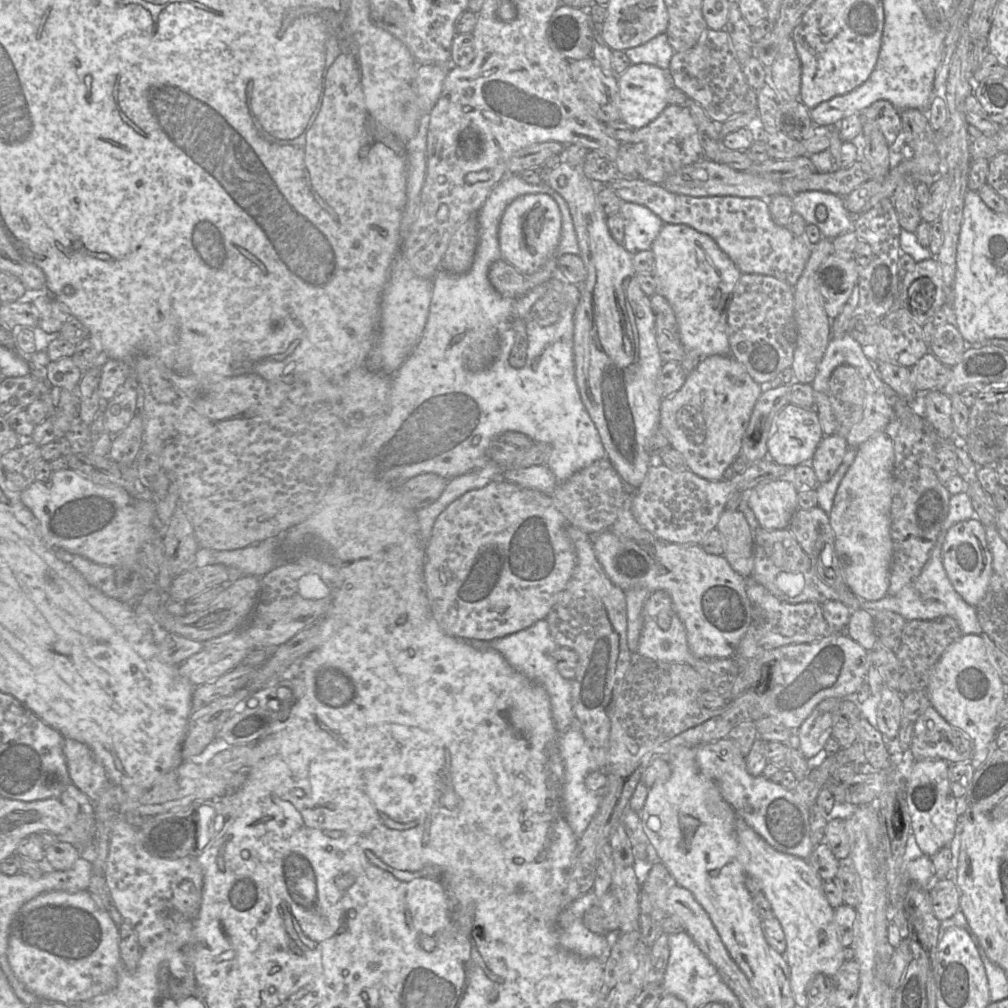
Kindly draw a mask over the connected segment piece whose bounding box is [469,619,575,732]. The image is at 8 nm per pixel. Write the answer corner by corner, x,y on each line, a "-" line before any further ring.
545,619
535,622
526,629
501,638
469,642
479,648
490,647
498,651
514,669
541,685
549,696
552,717
557,730
559,732
566,731
575,719
571,700
571,681
562,677
556,668
553,653
558,645
553,640
548,622

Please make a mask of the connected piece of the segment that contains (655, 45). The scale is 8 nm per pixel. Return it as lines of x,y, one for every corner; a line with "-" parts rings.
661,33
642,45
625,50
625,53
632,64
651,64
668,70
674,50
666,33

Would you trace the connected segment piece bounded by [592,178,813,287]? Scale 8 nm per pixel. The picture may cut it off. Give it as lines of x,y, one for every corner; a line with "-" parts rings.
615,178
606,183
599,181
592,182
594,182
594,189
597,193
603,188
609,188
622,201
647,207
661,218
663,223
685,224
700,233
710,236
743,274
771,276
794,287
810,258
813,245
810,245
804,237
795,236
787,227
776,225
771,218
769,201
767,199
734,196
692,197
672,193
662,185
656,185
641,179

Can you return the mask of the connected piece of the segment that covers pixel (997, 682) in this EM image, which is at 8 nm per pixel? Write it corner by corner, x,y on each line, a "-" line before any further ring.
962,635
953,642
935,664
927,687
925,688
930,704
954,728
961,730
974,744
974,752
970,761
977,770
991,752
991,743
998,733
998,712
1005,698
1005,685
1001,681
998,670
991,660
985,643
980,635

